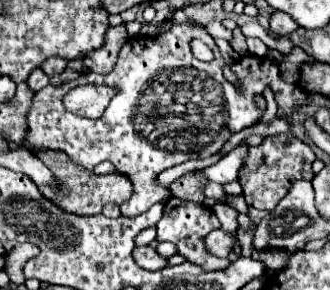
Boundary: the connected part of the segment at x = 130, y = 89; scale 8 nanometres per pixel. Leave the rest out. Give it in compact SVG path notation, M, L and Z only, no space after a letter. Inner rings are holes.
M174 24L174 28L166 34L160 36L134 36L132 40L128 40L118 56L118 62L114 66L114 70L108 76L102 74L92 74L92 72L84 72L80 74L80 78L62 84L58 88L54 86L46 86L40 92L34 94L32 100L32 108L28 112L28 138L26 138L26 146L24 148L52 148L52 150L62 150L66 152L76 164L86 166L88 170L94 168L96 164L108 160L114 164L114 168L128 176L134 184L134 194L130 200L126 200L120 210L124 216L138 216L142 212L146 212L150 206L158 204L158 202L166 202L170 198L170 190L164 186L158 186L156 178L162 170L172 168L176 164L182 164L186 160L192 158L208 158L212 154L218 154L220 148L226 144L226 130L230 134L236 134L256 122L262 120L262 112L260 108L254 104L256 96L262 96L264 88L270 86L274 96L276 96L276 104L278 104L278 114L276 118L288 118L292 116L298 108L310 104L310 96L304 88L300 88L300 84L288 84L280 78L280 68L278 64L274 64L270 58L260 58L254 54L244 54L242 60L234 62L232 68L238 74L238 78L242 80L246 92L240 94L236 92L236 88L230 82L224 82L222 78L222 68L224 68L226 60L222 58L214 38L202 28L202 26L188 26L188 24ZM192 38L200 38L202 42L206 42L212 50L214 50L214 60L212 62L200 62L192 56L190 52L190 40ZM80 84L108 84L118 88L118 96L112 98L110 106L106 108L104 116L98 120L88 120L82 116L74 116L70 112L64 110L62 98L66 96L68 90L80 86Z

